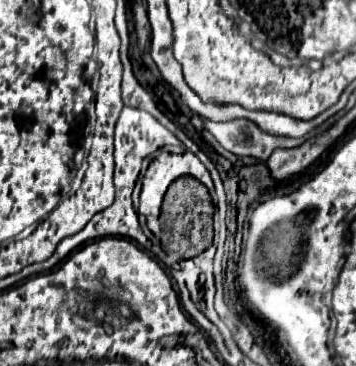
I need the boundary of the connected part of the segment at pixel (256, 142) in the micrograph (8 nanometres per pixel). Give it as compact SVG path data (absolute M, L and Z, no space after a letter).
M205 120L205 128L217 138L217 142L229 150L231 154L237 154L237 156L253 156L257 160L267 160L271 156L271 152L275 148L293 148L295 144L287 138L275 138L275 136L269 136L265 132L259 132L259 128L247 120L235 120L235 122L209 122Z

